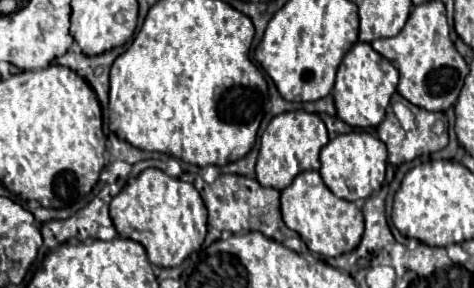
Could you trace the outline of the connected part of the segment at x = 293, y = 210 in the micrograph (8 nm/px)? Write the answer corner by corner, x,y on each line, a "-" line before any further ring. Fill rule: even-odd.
302,171
294,177
294,181
280,191
282,219
286,227
296,231
310,251
320,253
324,257
338,257
356,249
358,241
364,233
364,215
356,207
356,203
336,197
322,181
318,171

